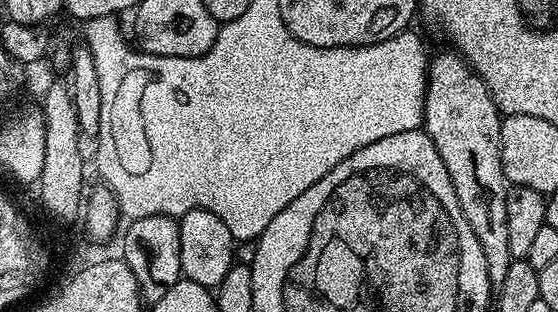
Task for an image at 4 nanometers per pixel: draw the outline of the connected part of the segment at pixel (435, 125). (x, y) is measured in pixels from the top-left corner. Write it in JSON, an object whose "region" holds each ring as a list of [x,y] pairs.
{"region":[[[457,51],[442,52],[431,59],[426,74],[426,105],[424,106],[424,131],[432,138],[440,158],[444,158],[444,166],[448,170],[448,178],[456,190],[456,198],[460,202],[460,210],[464,210],[464,218],[468,218],[468,226],[472,226],[472,234],[476,234],[476,242],[480,242],[480,250],[484,250],[484,258],[488,266],[488,278],[491,285],[504,282],[510,265],[508,250],[508,209],[505,208],[508,181],[502,169],[502,121],[503,113],[498,111],[494,99],[490,96],[488,86],[477,76],[474,69],[462,59]]]}

